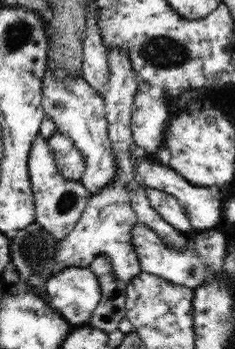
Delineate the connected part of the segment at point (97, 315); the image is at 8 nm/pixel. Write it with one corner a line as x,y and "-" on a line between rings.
102,254
90,262
101,286
101,301
94,309
88,326
106,333
118,330
119,322
126,317
126,283
122,282
113,269
112,260

